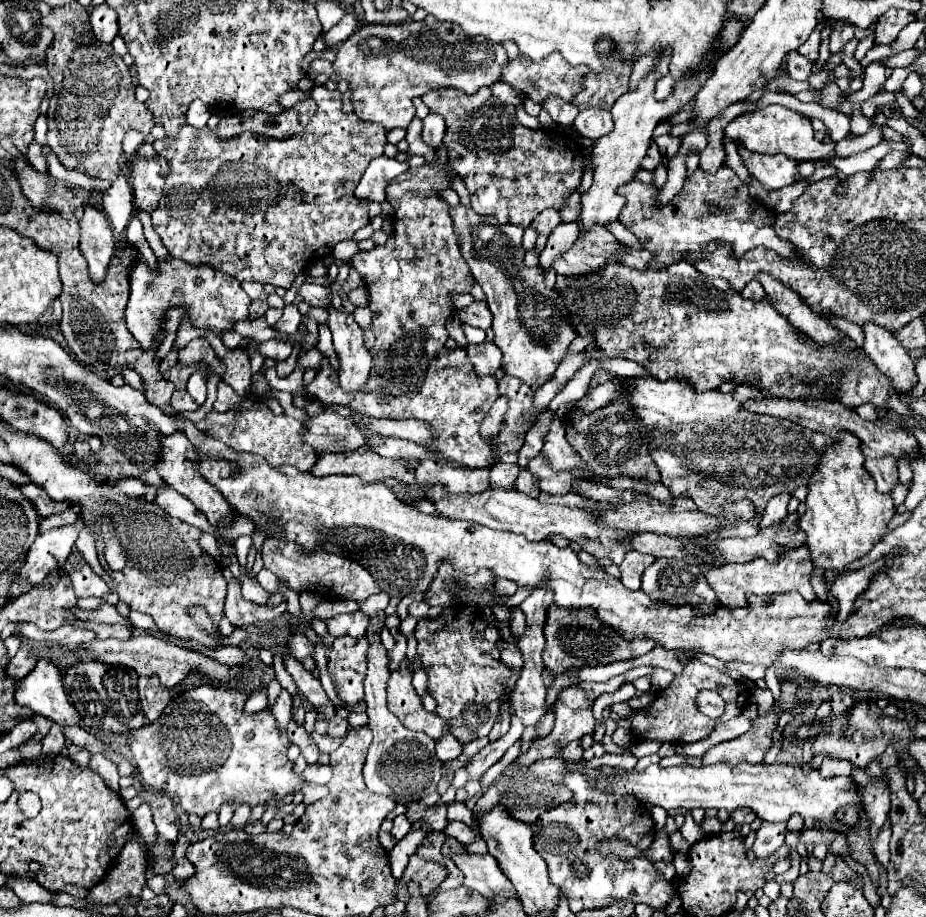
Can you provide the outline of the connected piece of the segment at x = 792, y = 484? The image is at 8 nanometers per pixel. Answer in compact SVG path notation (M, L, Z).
M629 378L623 380L627 386L619 382L605 382L593 386L589 398L583 398L577 402L577 408L583 412L593 412L611 400L617 400L621 396L627 396L633 404L635 412L641 416L649 430L649 452L655 464L661 472L661 484L669 488L675 496L687 496L691 498L701 512L715 516L721 520L725 516L725 504L737 502L737 500L751 500L755 506L755 516L751 520L737 520L731 526L725 526L715 532L715 538L751 538L759 532L759 522L765 512L767 502L781 492L793 494L799 486L807 486L813 478L813 472L817 470L817 464L825 452L825 448L833 446L833 438L821 432L813 432L803 428L801 424L795 424L791 420L773 418L767 414L755 414L743 408L743 404L749 398L765 398L763 392L749 384L739 384L733 392L723 394L719 390L705 390L705 392L693 392L685 382L679 380L651 380L651 378Z

